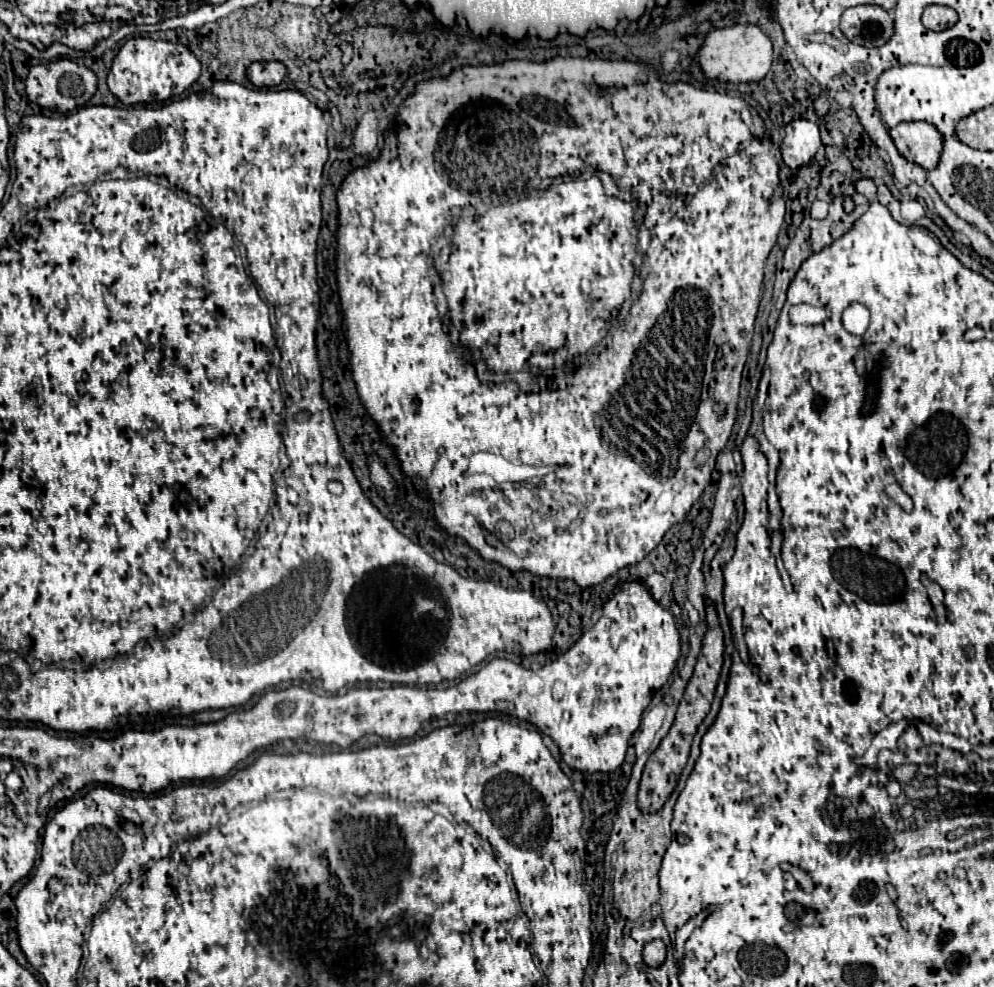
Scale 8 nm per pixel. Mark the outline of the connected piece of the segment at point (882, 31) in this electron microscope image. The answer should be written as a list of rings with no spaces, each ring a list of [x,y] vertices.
[[[881,6],[847,8],[841,16],[841,32],[859,46],[883,46],[893,36],[893,18]]]

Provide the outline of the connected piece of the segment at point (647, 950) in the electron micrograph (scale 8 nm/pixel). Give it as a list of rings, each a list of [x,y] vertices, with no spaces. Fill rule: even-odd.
[[[653,940],[643,948],[643,960],[647,966],[661,966],[665,960],[665,944],[661,940]]]

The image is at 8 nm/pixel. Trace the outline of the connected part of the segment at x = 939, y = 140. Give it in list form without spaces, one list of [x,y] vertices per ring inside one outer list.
[[[903,122],[891,128],[897,150],[911,162],[917,162],[925,170],[933,170],[939,164],[943,152],[943,136],[929,122]]]

